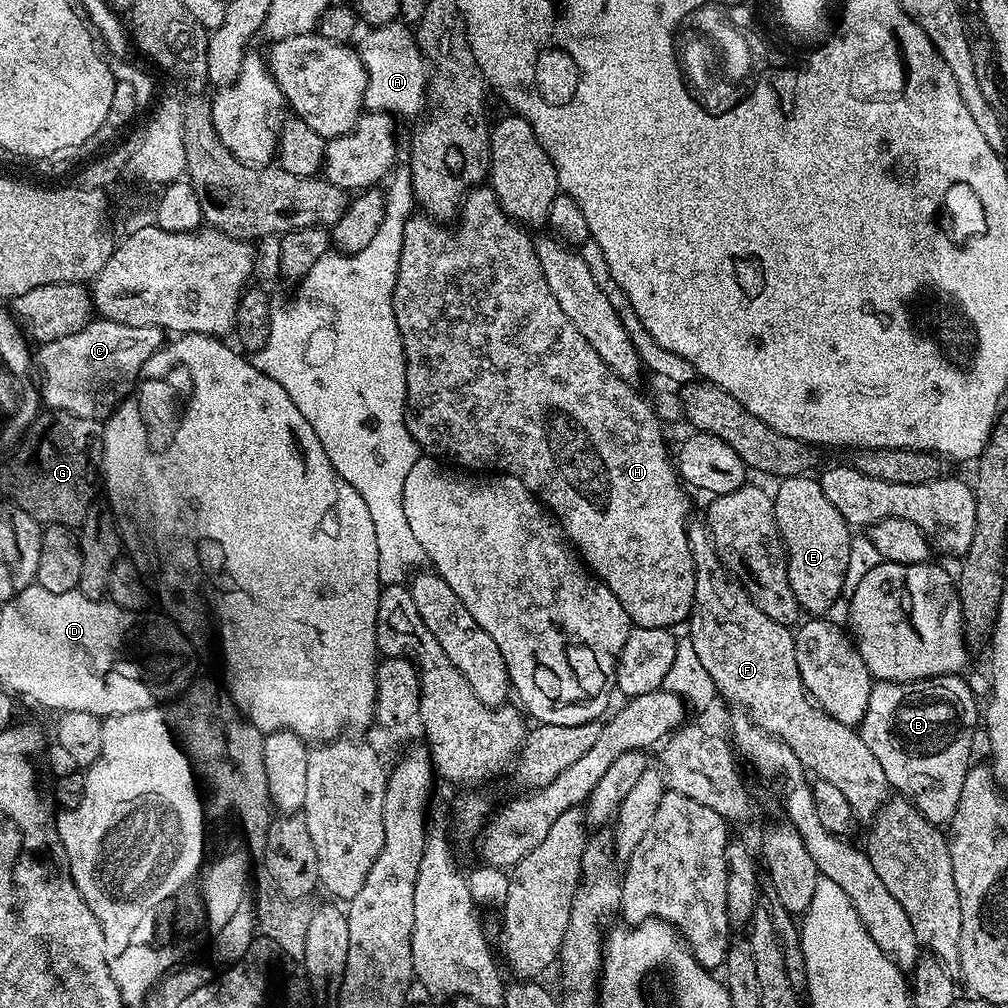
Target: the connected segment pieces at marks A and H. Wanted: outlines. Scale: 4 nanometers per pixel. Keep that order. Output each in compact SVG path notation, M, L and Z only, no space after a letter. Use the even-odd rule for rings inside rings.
M404 22L380 24L369 27L367 31L364 41L358 44L358 51L368 75L364 95L365 109L395 114L397 117L419 117L426 108L430 76L426 71L424 56L416 44L415 31Z
M477 186L464 197L463 204L460 205L458 219L455 221L456 229L451 232L451 227L445 226L443 223L437 222L431 216L423 214L414 214L406 222L404 233L402 234L402 254L398 262L398 278L394 286L394 294L392 295L392 305L394 306L394 316L398 322L398 330L402 338L402 346L404 347L404 360L406 362L406 402L404 403L404 421L410 430L412 437L416 439L416 443L427 455L437 458L443 458L445 461L457 460L459 467L464 470L488 470L491 464L496 464L495 471L500 474L517 476L521 482L532 491L533 496L552 513L553 517L558 521L564 530L565 536L568 537L573 549L578 553L581 560L588 565L589 569L600 579L609 590L614 594L614 598L618 598L618 602L622 602L622 610L626 610L629 621L637 628L667 628L675 629L675 624L683 625L688 617L692 614L692 603L694 602L694 582L696 581L696 571L694 570L694 558L690 552L690 542L688 541L688 525L690 517L688 517L688 500L684 497L685 485L682 483L677 473L677 465L674 463L673 457L668 457L668 444L664 441L664 428L656 409L651 403L648 404L642 397L636 393L637 389L633 385L626 383L622 378L618 378L618 374L614 374L614 370L610 370L610 366L606 366L606 362L602 362L602 358L598 358L598 353L594 350L594 346L590 346L590 342L586 342L586 338L582 338L582 334L578 334L578 326L574 326L574 322L570 322L570 318L566 318L566 313L562 311L562 306L558 306L554 293L550 291L550 286L546 286L546 274L542 270L542 266L538 262L538 254L533 237L527 236L525 229L516 221L511 220L502 210L502 206L498 202L496 192L491 186Z

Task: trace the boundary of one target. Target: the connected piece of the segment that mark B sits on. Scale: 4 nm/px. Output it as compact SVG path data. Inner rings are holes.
M963 675L954 676L931 676L929 680L911 680L905 684L899 684L893 680L882 680L873 683L870 690L870 702L866 706L866 714L862 718L862 722L858 725L858 731L861 738L866 742L866 746L870 746L874 758L878 758L878 762L882 762L882 771L885 772L889 785L893 789L896 788L903 799L911 801L913 805L920 811L922 815L931 823L937 826L944 826L951 821L954 810L958 806L958 798L962 798L962 782L966 782L966 774L970 765L973 763L972 743L976 740L976 723L981 723L982 716L976 713L976 696L972 693L970 685L964 681Z

